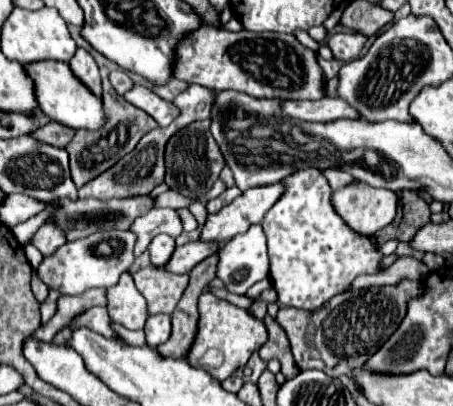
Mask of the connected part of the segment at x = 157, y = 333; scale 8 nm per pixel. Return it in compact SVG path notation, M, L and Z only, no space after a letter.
M154 314L146 320L144 326L148 346L158 346L170 338L170 316L168 314Z

